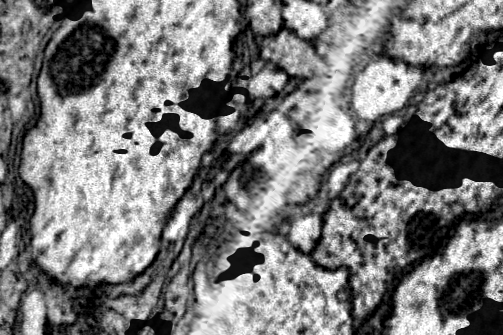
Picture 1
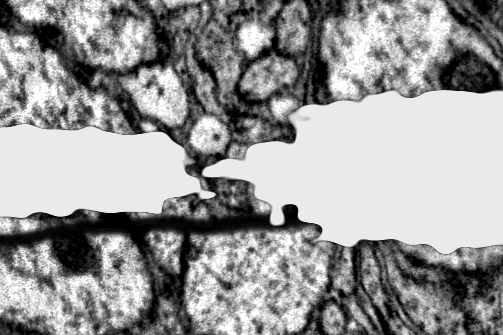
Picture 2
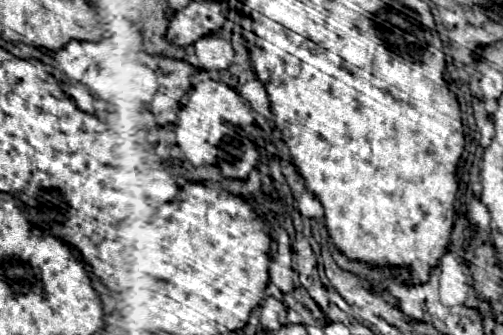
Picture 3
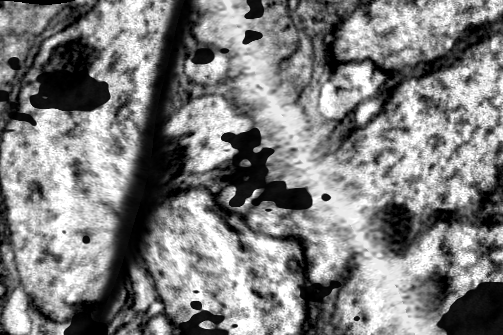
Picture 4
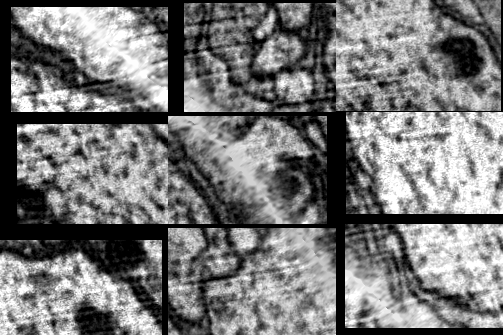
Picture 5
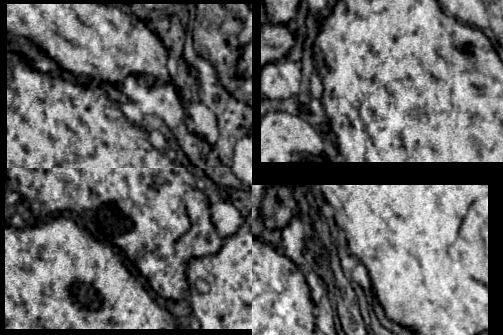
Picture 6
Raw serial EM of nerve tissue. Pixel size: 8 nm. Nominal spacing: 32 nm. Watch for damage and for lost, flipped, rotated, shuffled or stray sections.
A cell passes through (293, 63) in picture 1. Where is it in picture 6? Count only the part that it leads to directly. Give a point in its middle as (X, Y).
(269, 43)

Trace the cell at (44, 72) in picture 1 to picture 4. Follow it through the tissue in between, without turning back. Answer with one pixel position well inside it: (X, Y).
(116, 104)

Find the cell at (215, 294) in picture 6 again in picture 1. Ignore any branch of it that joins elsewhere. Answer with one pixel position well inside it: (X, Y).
(274, 318)

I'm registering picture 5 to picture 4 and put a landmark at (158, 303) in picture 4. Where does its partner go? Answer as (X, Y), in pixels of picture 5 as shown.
(364, 320)

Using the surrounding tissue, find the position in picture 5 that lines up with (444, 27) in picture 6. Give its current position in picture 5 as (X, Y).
(441, 27)

